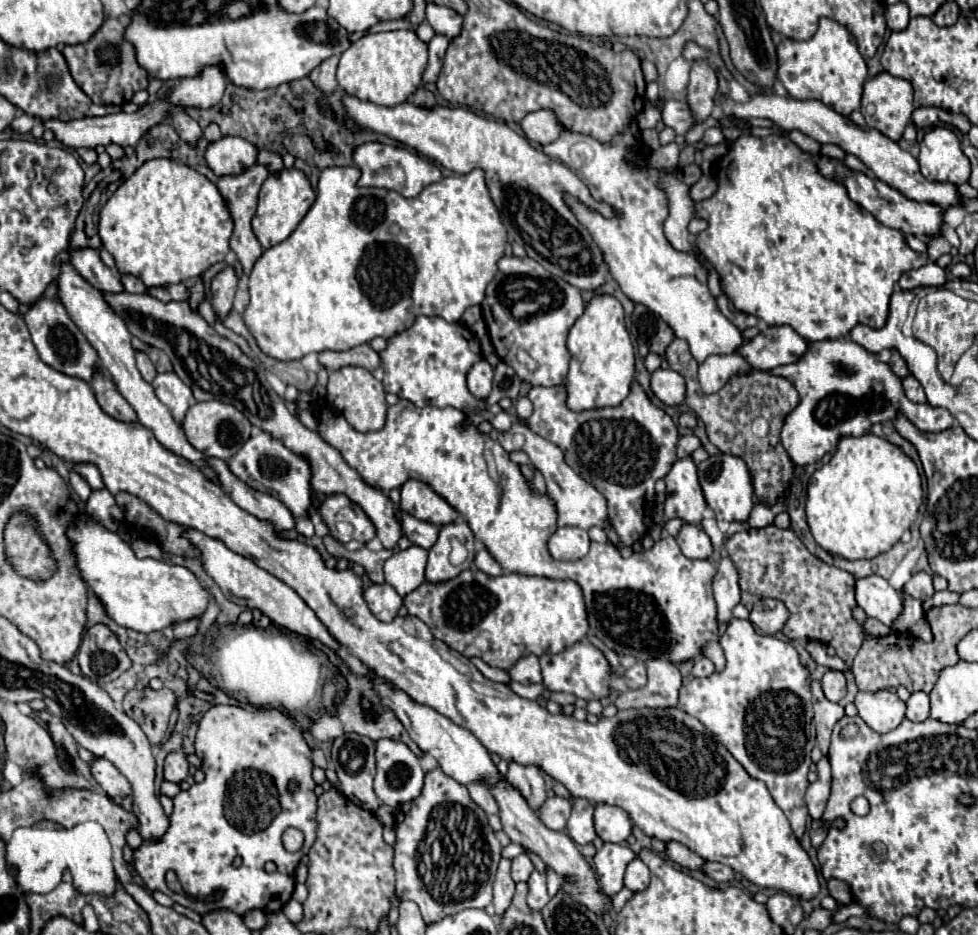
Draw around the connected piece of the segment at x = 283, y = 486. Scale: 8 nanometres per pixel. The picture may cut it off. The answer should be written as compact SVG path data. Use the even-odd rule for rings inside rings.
M265 432L251 436L243 444L243 448L229 460L229 470L249 488L263 494L271 494L273 498L281 500L293 512L293 516L305 514L311 504L309 464L305 464L301 456L293 456L293 452L289 452L283 444L277 444L277 440L273 440Z

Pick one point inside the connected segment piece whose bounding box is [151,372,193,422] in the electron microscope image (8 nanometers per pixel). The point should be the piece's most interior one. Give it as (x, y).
(176, 395)

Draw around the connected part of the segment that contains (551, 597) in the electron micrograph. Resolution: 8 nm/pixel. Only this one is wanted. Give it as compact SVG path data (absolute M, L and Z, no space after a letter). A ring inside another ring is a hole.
M471 566L447 582L423 582L417 590L407 594L403 602L409 614L421 618L431 628L433 636L445 642L451 650L461 652L465 658L481 658L489 666L501 670L513 668L519 658L525 658L529 654L559 654L575 642L581 642L589 630L583 592L579 584L571 580L545 580L521 574L503 574L493 578Z

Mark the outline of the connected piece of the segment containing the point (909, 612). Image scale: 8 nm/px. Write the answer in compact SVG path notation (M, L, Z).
M903 598L903 600L905 600L905 612L901 614L901 620L897 620L897 624L893 624L893 628L901 634L907 632L907 628L913 626L925 614L919 600L909 600L909 598Z

